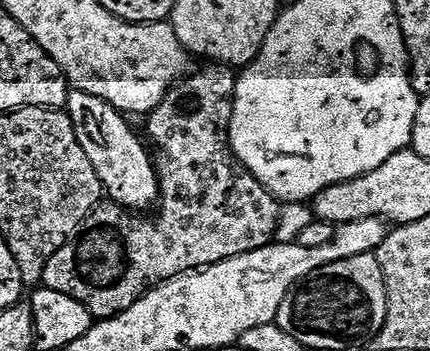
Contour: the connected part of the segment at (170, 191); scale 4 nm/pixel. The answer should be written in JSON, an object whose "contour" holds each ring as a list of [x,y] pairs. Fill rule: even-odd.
{"contour":[[[207,65],[204,67],[207,67],[204,71],[199,71],[196,75],[188,74],[186,77],[180,79],[167,92],[167,95],[161,101],[161,105],[157,105],[157,109],[153,109],[151,114],[146,116],[145,119],[148,135],[146,135],[146,138],[150,140],[153,147],[153,142],[155,142],[156,148],[154,147],[154,150],[157,152],[157,155],[157,150],[159,150],[160,155],[158,155],[157,159],[159,190],[162,195],[161,206],[158,208],[158,211],[160,210],[159,215],[153,216],[152,219],[143,219],[147,217],[139,213],[132,213],[127,208],[120,207],[117,203],[104,201],[87,218],[87,222],[79,234],[74,239],[70,239],[64,247],[57,249],[57,253],[53,253],[53,257],[49,257],[49,261],[45,265],[42,286],[49,289],[57,289],[57,293],[69,293],[69,297],[81,301],[81,305],[85,305],[85,309],[89,309],[89,313],[96,320],[112,319],[114,315],[119,315],[125,309],[132,307],[152,287],[160,287],[163,283],[168,283],[170,279],[176,279],[179,275],[189,275],[192,271],[211,267],[214,263],[220,263],[229,257],[253,253],[257,249],[268,247],[271,243],[276,242],[275,234],[277,233],[277,225],[279,224],[280,200],[271,195],[269,189],[265,185],[261,185],[261,181],[257,181],[257,177],[253,177],[253,173],[246,171],[242,163],[231,151],[231,114],[235,105],[236,72],[226,65]]]}

